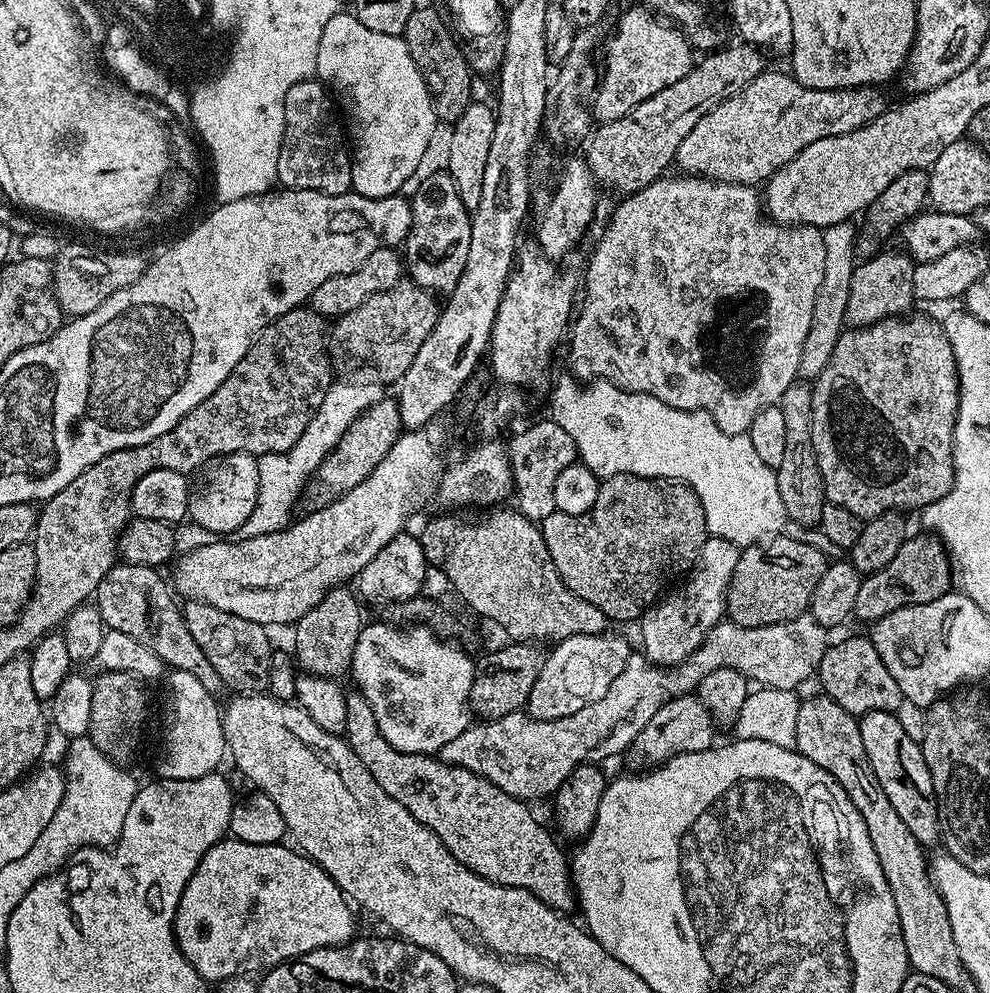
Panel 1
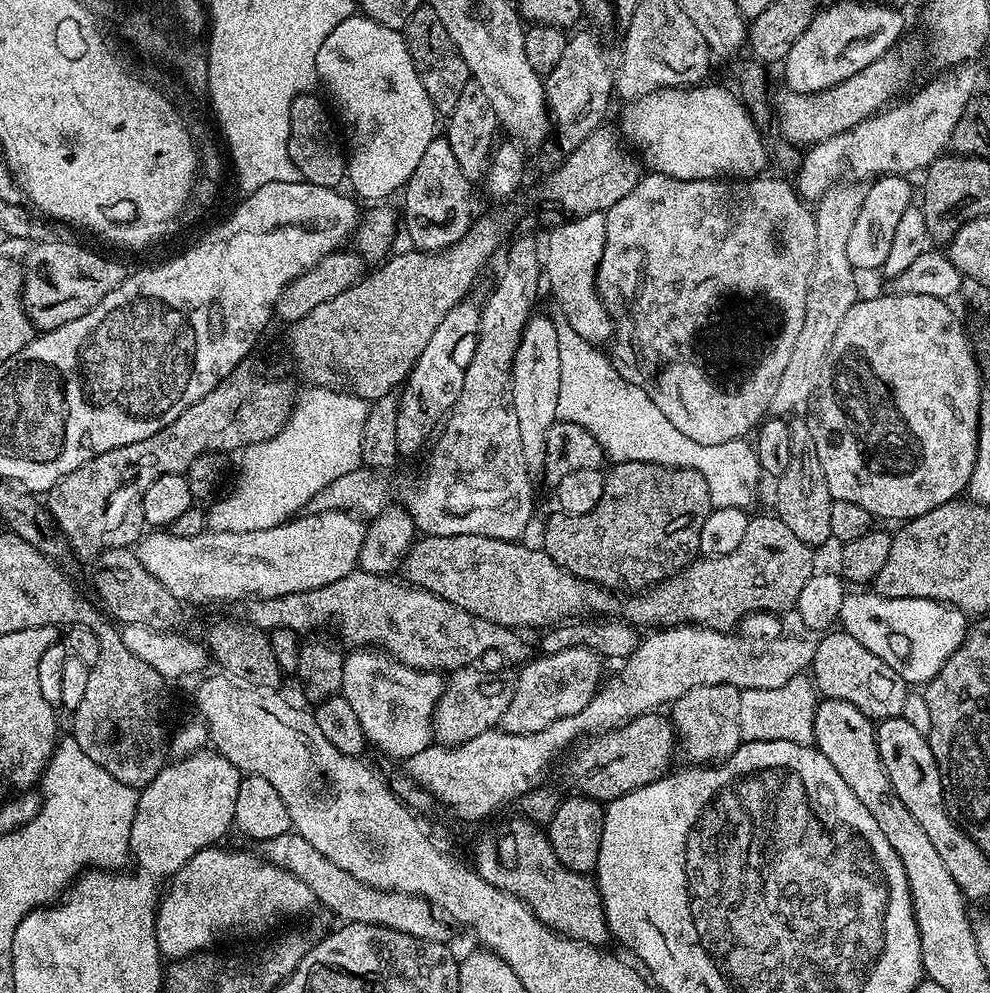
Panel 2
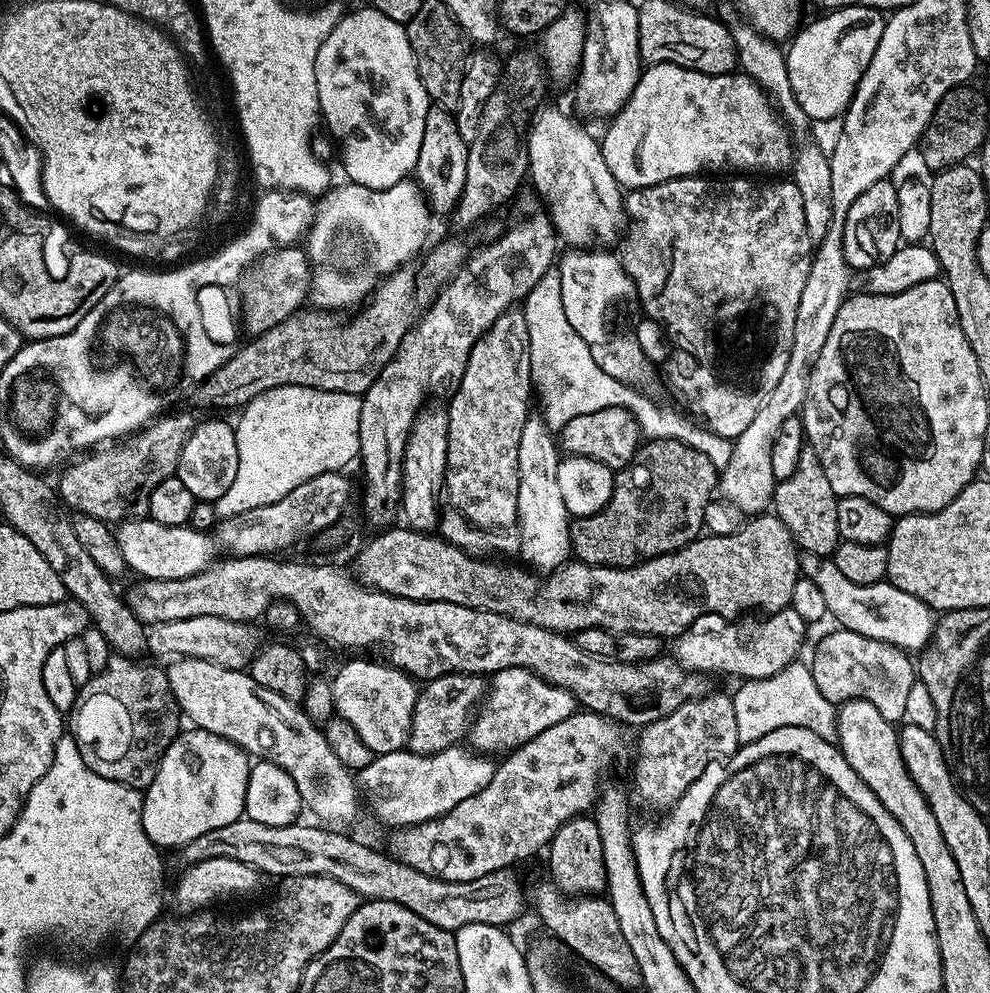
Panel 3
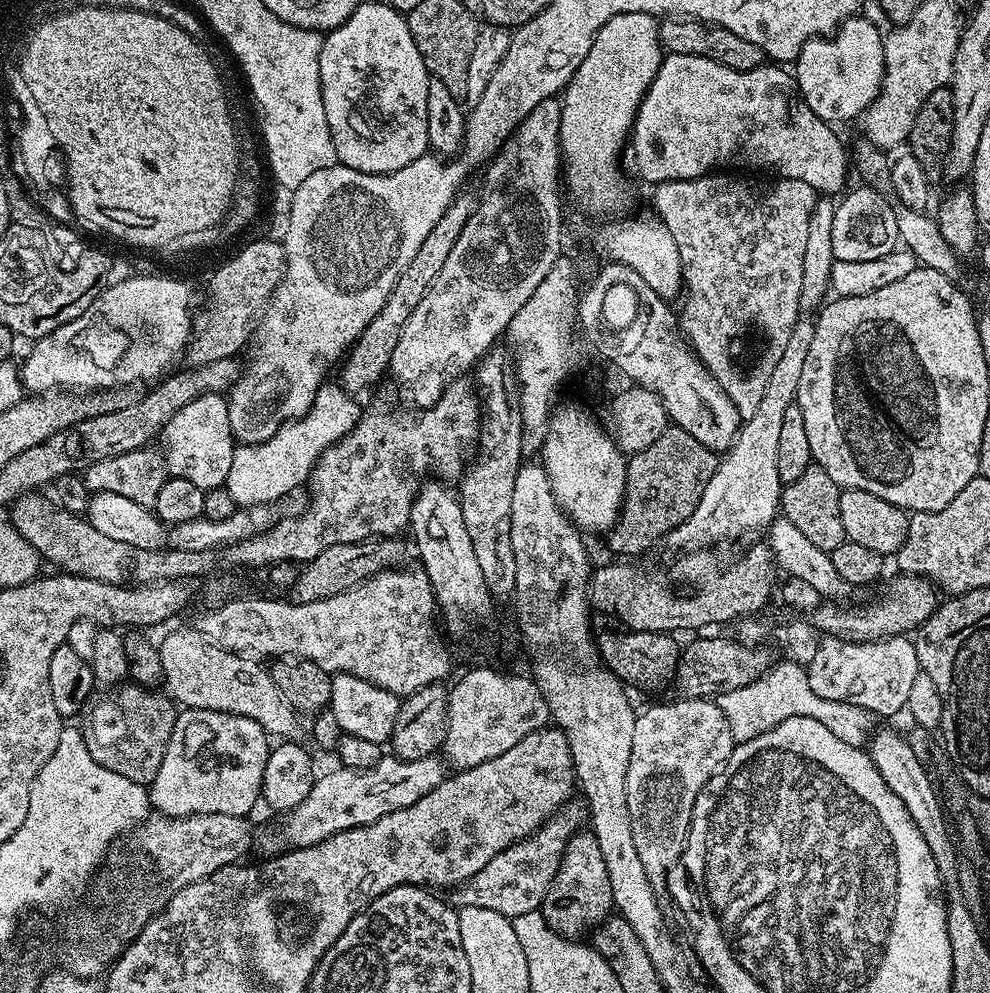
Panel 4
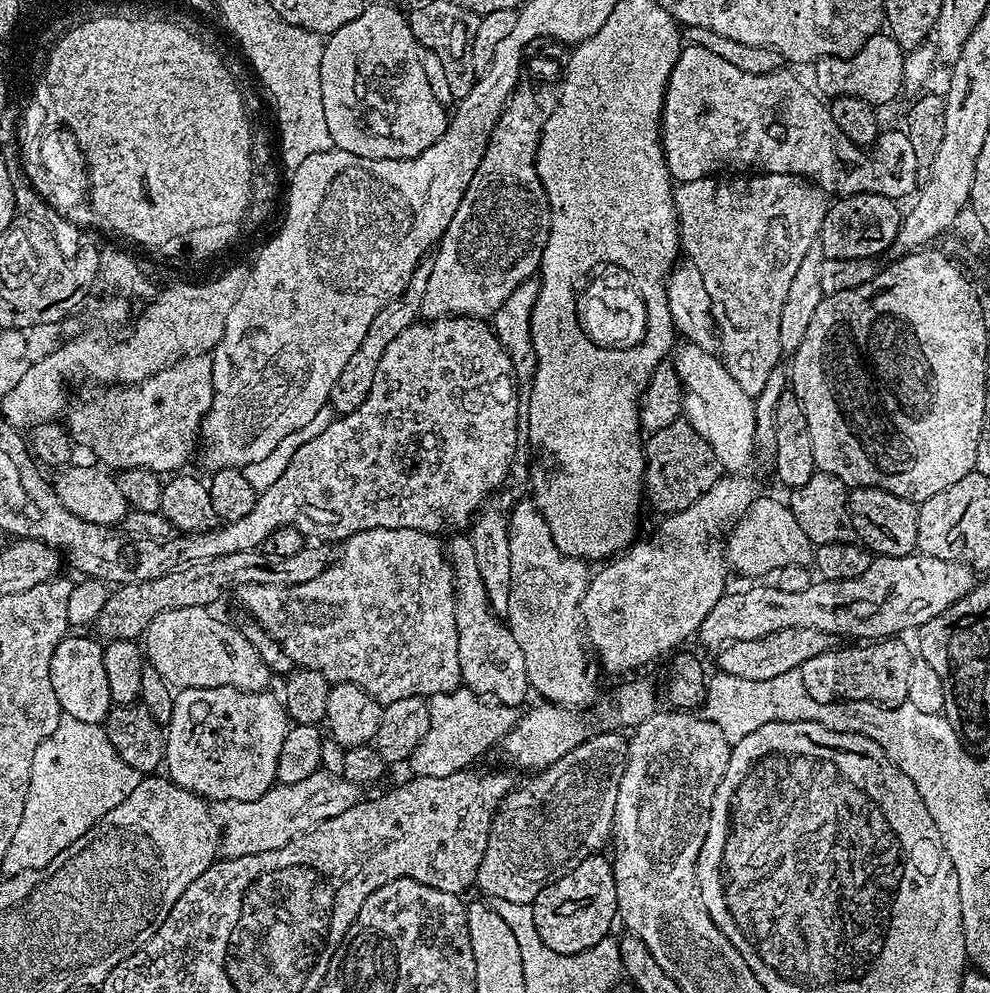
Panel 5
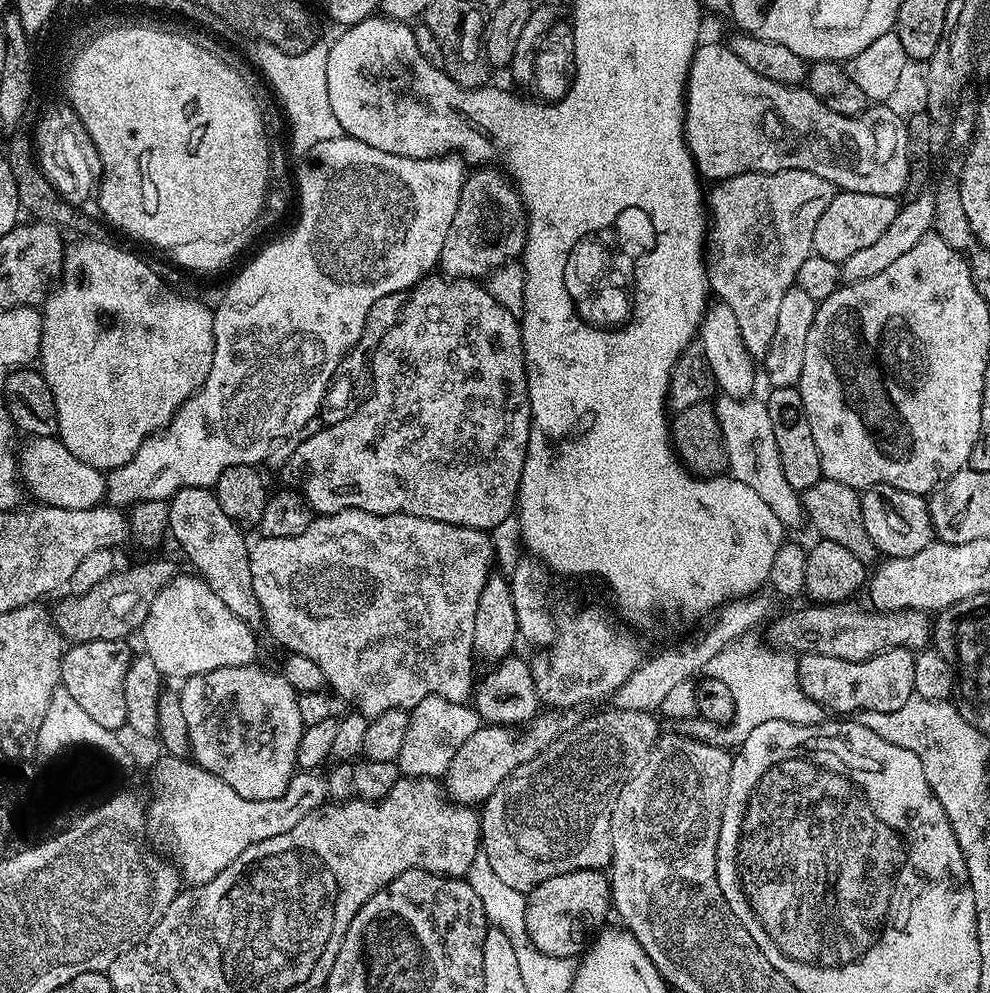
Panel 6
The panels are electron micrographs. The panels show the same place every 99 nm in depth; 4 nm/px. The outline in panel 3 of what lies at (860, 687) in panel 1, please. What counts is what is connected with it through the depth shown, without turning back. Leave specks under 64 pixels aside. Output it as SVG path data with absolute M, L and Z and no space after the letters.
M837 627L836 632L828 632L816 644L812 652L810 667L818 690L828 700L843 702L846 700L865 700L878 706L878 714L893 722L905 719L906 698L913 683L918 680L907 653L893 644L878 642L862 634Z

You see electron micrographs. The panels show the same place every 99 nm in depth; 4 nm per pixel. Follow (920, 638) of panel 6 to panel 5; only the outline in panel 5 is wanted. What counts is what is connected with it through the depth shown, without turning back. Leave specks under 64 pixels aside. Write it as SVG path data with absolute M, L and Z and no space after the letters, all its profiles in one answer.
M783 628L762 638L750 638L746 642L724 645L718 652L718 668L720 672L730 674L734 678L769 680L776 678L778 674L797 671L810 658L818 658L818 654L829 651L833 644L833 636L817 628Z

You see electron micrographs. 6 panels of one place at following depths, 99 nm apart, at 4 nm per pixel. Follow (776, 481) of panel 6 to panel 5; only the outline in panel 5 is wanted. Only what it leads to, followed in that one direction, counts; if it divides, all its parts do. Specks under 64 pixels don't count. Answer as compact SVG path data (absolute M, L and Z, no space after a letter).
M712 354L707 358L700 359L704 360L689 362L689 376L685 375L683 377L686 389L684 398L684 407L687 409L686 419L689 424L694 426L694 430L698 430L698 434L702 434L702 438L706 438L710 442L710 446L714 446L714 454L718 454L718 462L722 462L725 473L743 473L748 470L744 468L751 466L752 455L758 452L755 399L750 394L746 394L746 390L742 390L742 386L738 386L738 382L734 382L734 378L730 378L730 374L719 355Z

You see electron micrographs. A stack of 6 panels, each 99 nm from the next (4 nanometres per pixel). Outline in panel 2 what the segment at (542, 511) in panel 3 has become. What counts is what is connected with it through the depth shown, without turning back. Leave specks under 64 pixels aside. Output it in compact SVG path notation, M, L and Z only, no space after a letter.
M533 315L518 342L512 363L512 401L518 418L518 435L522 437L522 454L533 474L543 473L546 442L558 419L558 386L560 359L558 358L557 321L548 316Z

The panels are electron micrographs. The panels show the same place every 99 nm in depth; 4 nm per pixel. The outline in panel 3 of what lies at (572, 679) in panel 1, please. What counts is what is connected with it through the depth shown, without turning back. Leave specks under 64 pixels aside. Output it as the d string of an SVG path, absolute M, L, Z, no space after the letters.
M507 668L491 677L490 687L471 721L466 740L475 751L481 754L493 754L492 752L506 754L513 748L520 748L526 742L530 742L530 738L542 734L542 730L550 730L550 726L558 726L558 722L570 718L577 708L576 699L565 688L559 688L543 680L541 676L536 676L525 668Z

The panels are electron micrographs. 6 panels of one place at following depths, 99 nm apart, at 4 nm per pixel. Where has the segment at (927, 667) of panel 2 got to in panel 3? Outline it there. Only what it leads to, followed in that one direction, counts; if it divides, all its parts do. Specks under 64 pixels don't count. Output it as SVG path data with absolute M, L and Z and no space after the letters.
M801 555L800 570L807 579L814 582L814 586L818 586L828 606L828 616L836 616L835 623L839 627L866 638L874 638L878 642L893 644L907 654L919 653L927 646L934 627L934 612L918 598L914 598L914 594L906 594L906 590L898 590L898 586L887 582L850 582L850 578L845 578L838 566L834 566L831 558Z

